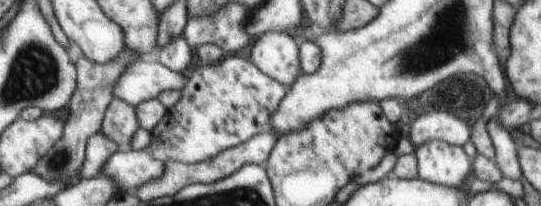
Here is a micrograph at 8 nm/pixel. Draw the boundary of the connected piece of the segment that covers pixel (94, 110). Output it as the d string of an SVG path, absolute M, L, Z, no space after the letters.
M127 47L118 54L118 57L115 57L112 61L105 62L104 65L101 63L94 63L93 60L89 60L87 57L79 58L79 60L77 60L75 64L76 89L74 90L71 100L68 102L68 122L65 123L64 136L61 141L55 142L55 146L53 146L47 154L43 155L43 158L41 158L41 160L35 165L35 168L32 171L33 173L37 173L38 176L44 180L59 179L62 183L67 184L75 182L79 174L79 169L86 157L86 142L90 136L101 132L105 111L114 97L114 84L124 75L128 66L136 61L134 56L137 56L137 54L133 53Z

